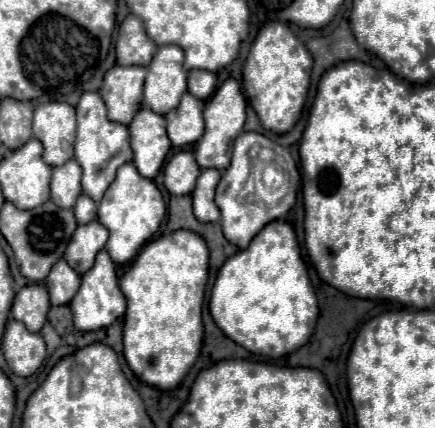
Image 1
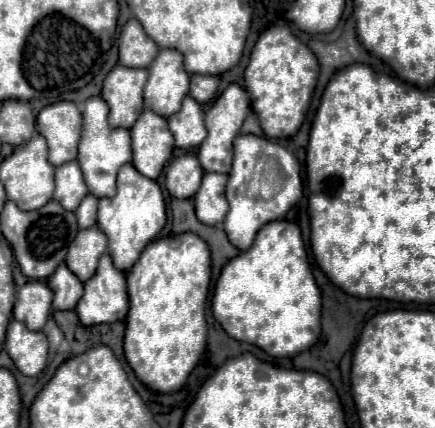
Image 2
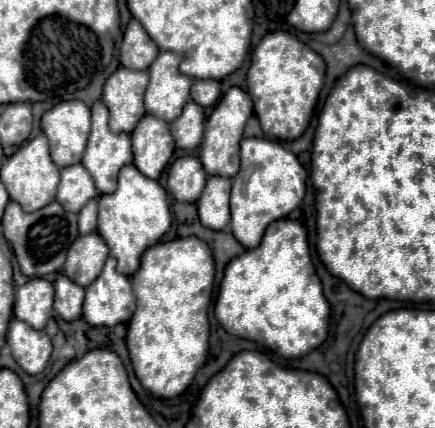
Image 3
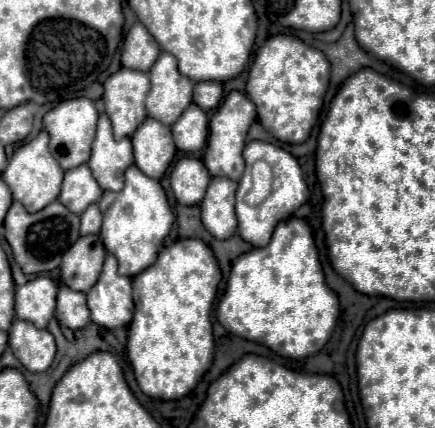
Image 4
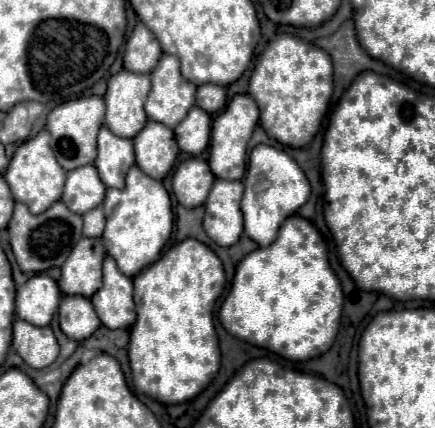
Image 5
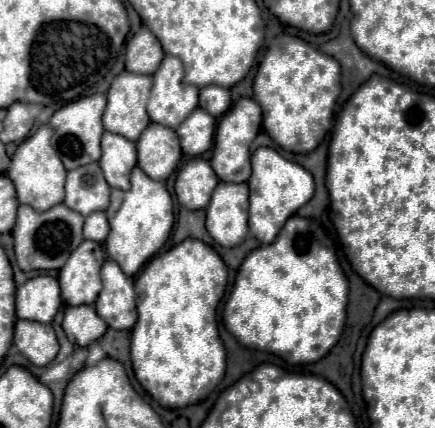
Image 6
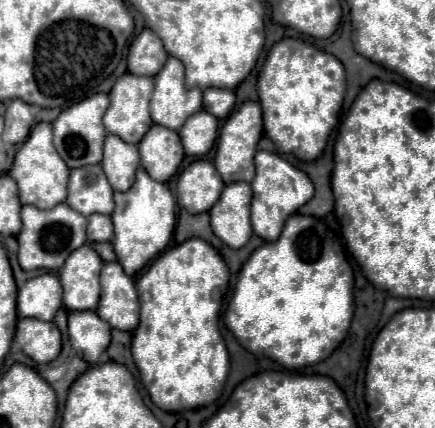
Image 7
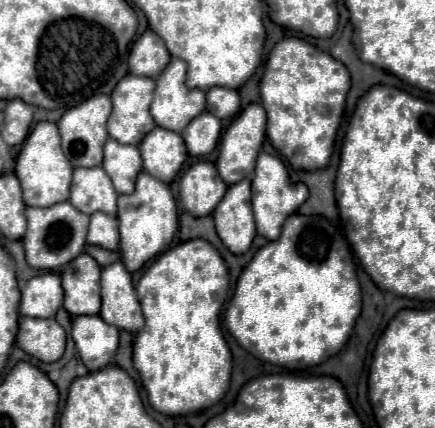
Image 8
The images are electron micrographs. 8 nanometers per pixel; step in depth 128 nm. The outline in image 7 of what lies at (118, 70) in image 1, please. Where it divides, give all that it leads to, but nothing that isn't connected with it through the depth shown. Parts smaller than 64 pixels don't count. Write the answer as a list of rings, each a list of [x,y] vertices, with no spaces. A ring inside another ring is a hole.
[[[130,72],[120,76],[110,90],[110,106],[104,114],[106,132],[120,136],[128,144],[138,144],[142,140],[144,132],[148,132],[148,128],[152,126],[152,118],[148,112],[148,102],[150,102],[152,90],[154,90],[154,78],[136,76]]]

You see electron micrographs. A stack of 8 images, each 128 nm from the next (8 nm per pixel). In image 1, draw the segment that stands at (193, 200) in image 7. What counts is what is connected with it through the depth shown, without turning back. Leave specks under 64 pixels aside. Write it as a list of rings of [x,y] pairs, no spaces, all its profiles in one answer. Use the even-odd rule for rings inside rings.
[[[182,150],[168,160],[164,168],[164,186],[170,194],[178,194],[178,196],[190,194],[198,174],[200,174],[200,166],[196,164],[192,152]]]

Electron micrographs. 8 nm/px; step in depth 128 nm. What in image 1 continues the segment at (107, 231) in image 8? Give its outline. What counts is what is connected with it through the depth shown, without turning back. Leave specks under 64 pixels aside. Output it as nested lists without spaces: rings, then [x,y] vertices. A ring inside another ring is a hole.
[[[84,194],[78,196],[78,200],[74,204],[74,214],[76,214],[78,224],[88,224],[88,222],[96,220],[96,210],[98,210],[98,206],[92,198],[88,198]]]

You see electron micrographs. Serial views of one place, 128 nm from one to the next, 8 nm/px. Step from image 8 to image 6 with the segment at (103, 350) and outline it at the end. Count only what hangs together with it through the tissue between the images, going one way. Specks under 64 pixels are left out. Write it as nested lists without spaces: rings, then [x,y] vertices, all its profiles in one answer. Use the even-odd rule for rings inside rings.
[[[90,304],[82,306],[66,306],[62,328],[68,340],[76,346],[88,346],[90,342],[98,340],[106,332],[104,320],[96,316],[96,310]]]

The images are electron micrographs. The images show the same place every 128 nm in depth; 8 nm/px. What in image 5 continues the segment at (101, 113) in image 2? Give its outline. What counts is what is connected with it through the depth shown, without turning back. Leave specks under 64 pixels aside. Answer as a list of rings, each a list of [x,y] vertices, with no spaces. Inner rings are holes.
[[[102,126],[98,132],[98,156],[94,160],[100,180],[110,188],[124,188],[124,176],[132,164],[132,140],[118,138],[106,126]]]

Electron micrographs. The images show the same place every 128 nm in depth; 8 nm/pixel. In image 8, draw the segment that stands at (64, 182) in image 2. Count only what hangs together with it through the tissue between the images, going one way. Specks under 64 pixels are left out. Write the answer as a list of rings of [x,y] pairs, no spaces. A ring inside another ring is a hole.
[[[76,168],[70,186],[70,204],[84,212],[104,212],[116,216],[116,190],[104,168]]]

